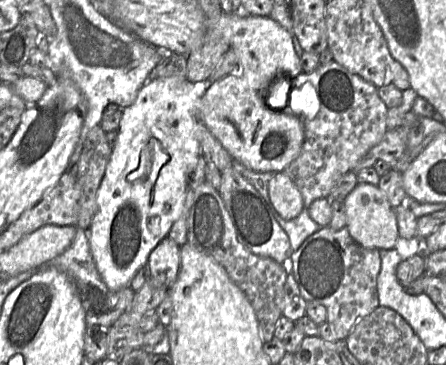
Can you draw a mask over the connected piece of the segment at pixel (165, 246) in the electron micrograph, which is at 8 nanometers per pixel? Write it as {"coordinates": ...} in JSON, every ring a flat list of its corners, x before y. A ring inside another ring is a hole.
{"coordinates":[[168,236,164,238,150,253,146,267,149,272,148,280,155,287,171,288,180,268,180,246]]}

